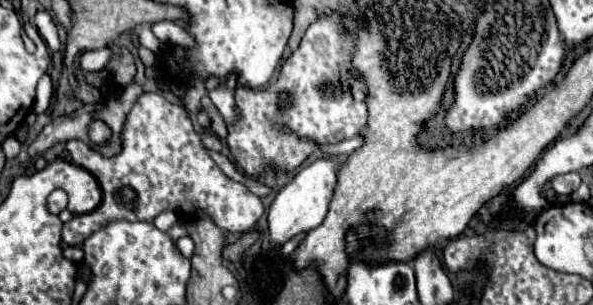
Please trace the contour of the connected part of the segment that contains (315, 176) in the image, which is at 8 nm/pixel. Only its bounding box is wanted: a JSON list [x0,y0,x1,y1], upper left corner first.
[269,158,339,246]

